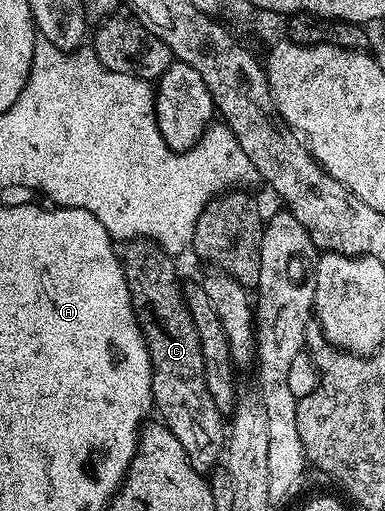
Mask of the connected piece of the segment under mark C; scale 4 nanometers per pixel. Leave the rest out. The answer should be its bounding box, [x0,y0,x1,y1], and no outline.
[124,239,227,474]

